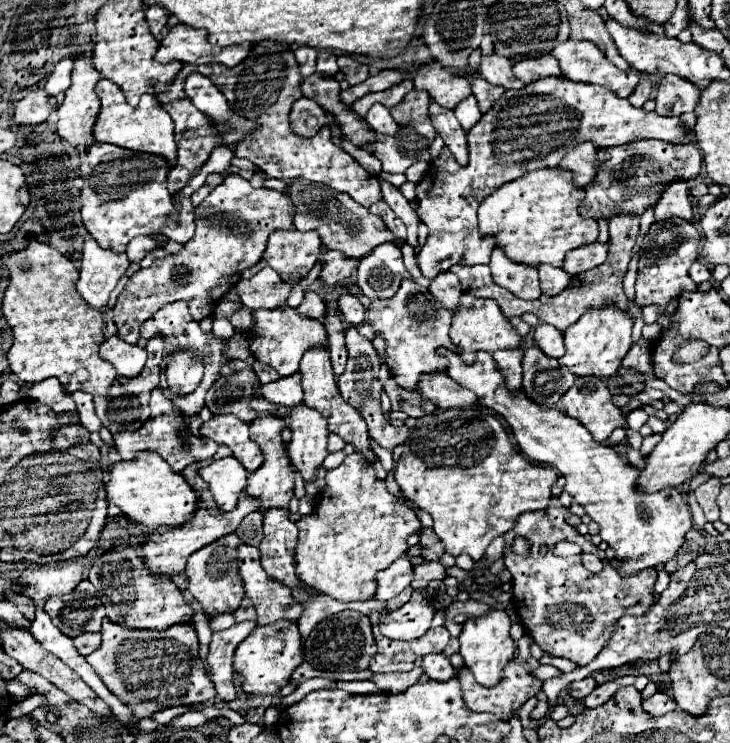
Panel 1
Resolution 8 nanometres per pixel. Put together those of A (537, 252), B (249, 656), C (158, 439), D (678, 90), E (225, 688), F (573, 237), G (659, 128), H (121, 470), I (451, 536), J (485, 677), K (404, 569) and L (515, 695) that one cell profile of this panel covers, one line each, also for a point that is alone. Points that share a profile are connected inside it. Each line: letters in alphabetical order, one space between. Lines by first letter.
A F
B
C
D
E
G
H
I
J
K
L

